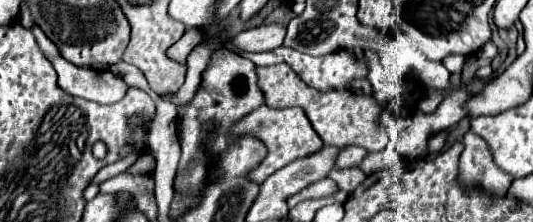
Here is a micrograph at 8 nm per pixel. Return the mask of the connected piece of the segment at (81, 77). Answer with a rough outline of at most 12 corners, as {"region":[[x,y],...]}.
{"region":[[33,33],[65,93],[99,104],[125,97],[129,85],[111,71],[73,65]]}

